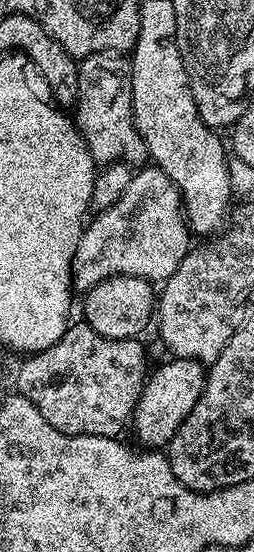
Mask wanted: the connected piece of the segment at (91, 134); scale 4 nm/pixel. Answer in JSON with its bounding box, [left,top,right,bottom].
[74,51,149,165]

